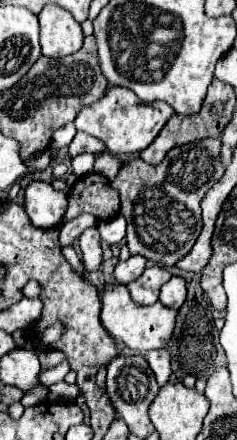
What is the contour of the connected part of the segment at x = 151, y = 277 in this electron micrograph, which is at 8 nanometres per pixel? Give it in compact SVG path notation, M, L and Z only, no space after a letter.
M162 266L146 268L144 274L142 274L138 280L134 280L134 282L128 284L128 290L130 290L130 294L132 294L132 300L134 300L136 304L146 304L146 306L158 302L160 286L162 286L164 282L168 282L170 276L172 276L172 274L170 274L166 268L162 268Z

